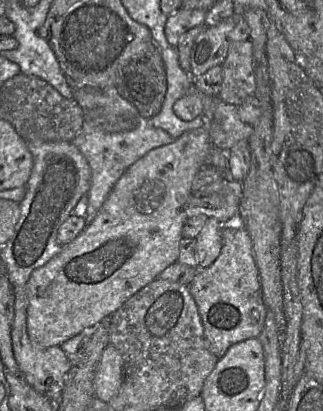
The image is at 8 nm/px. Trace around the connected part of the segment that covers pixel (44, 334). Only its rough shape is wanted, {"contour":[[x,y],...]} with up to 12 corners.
{"contour":[[206,127],[154,148],[27,282],[27,332],[61,346],[177,262]]}

